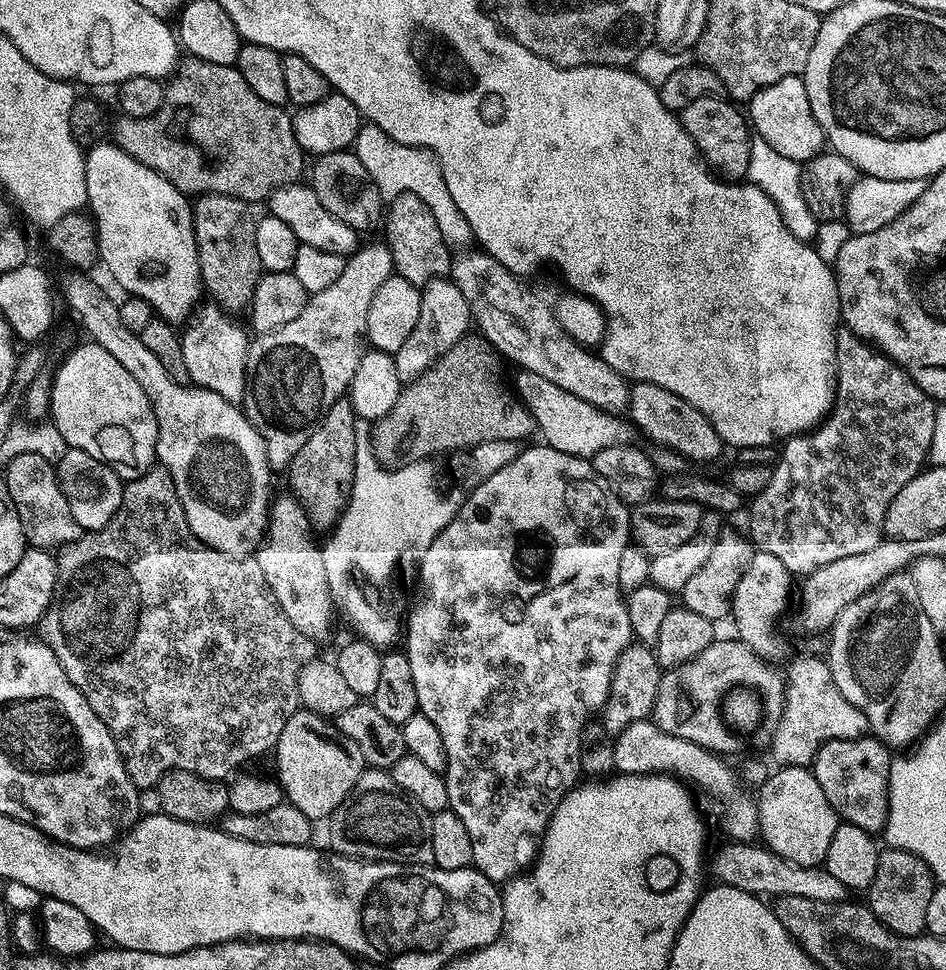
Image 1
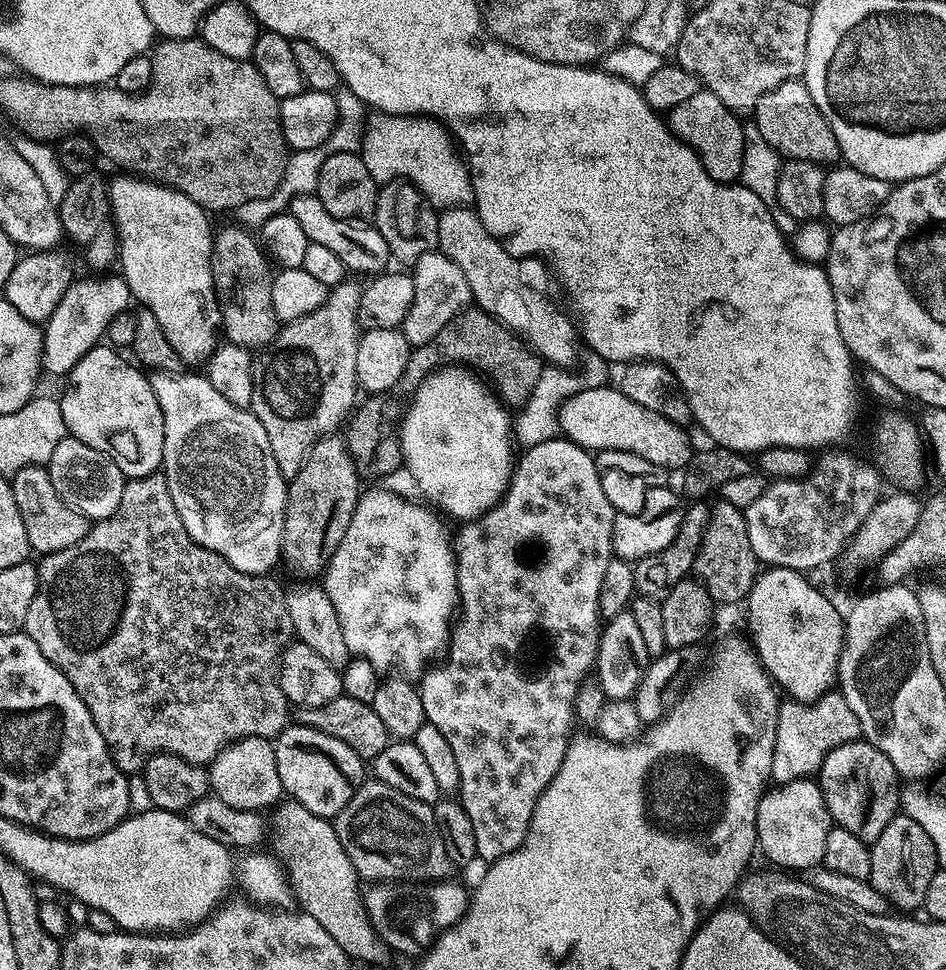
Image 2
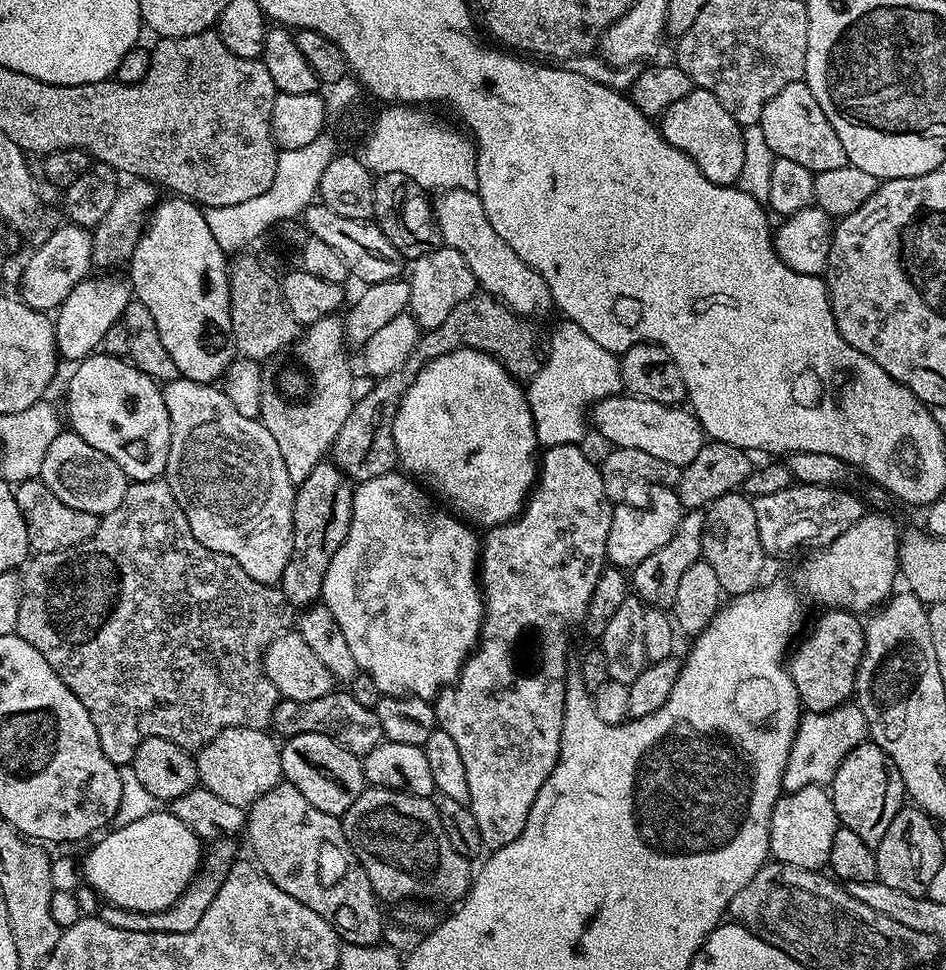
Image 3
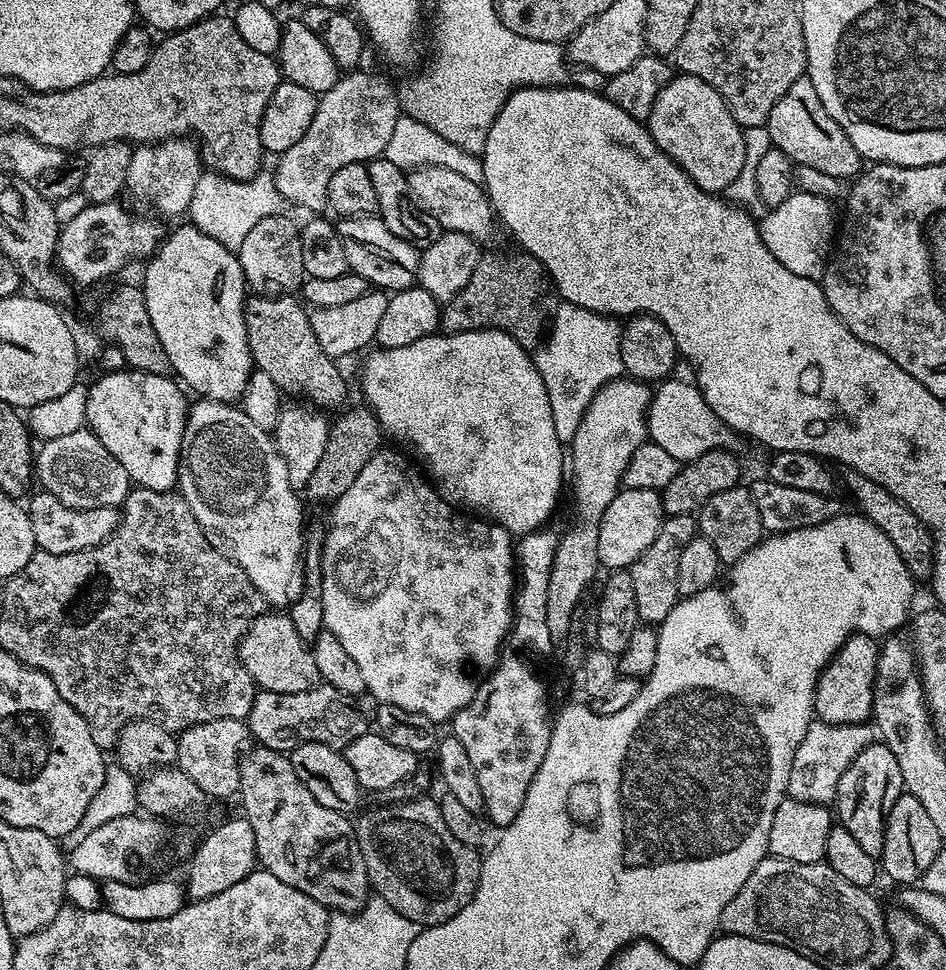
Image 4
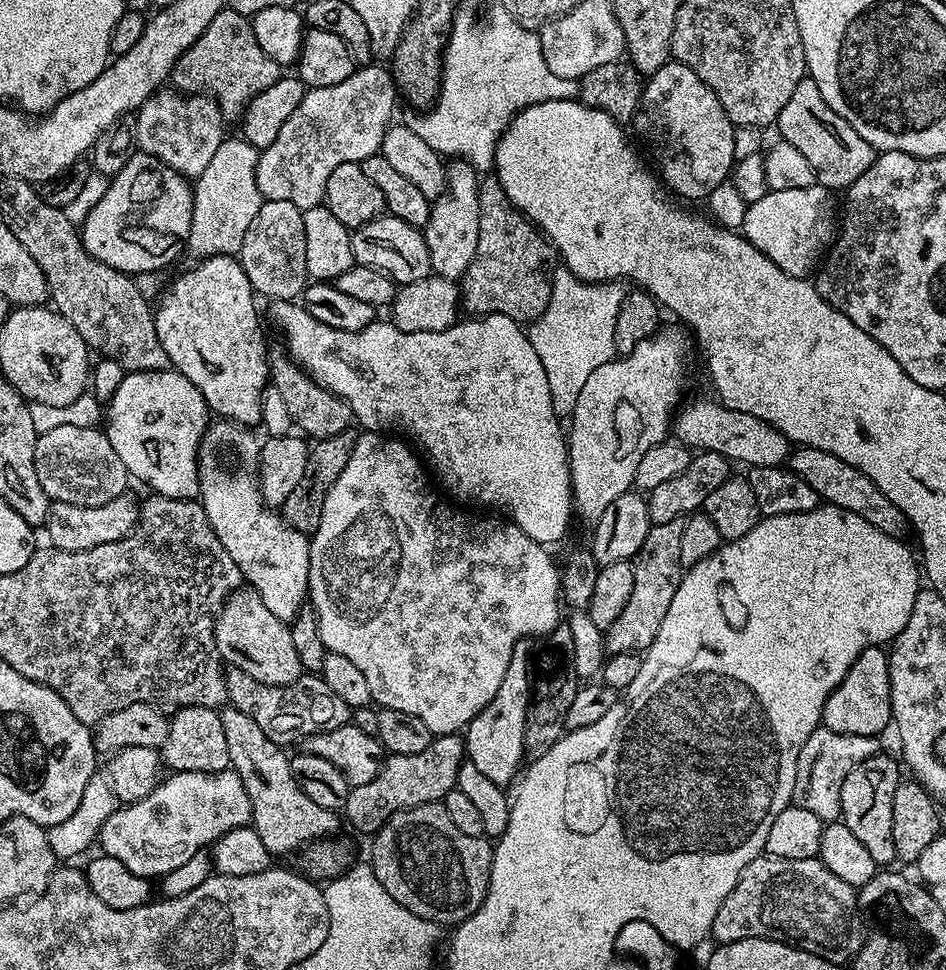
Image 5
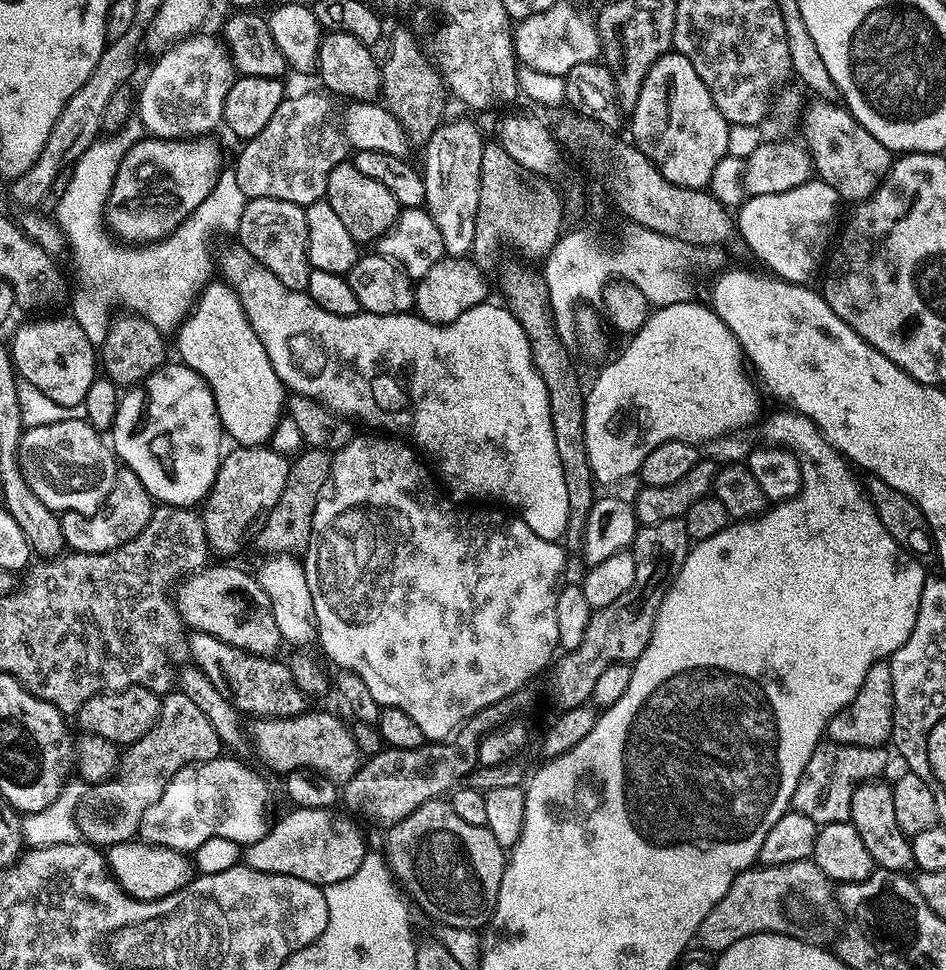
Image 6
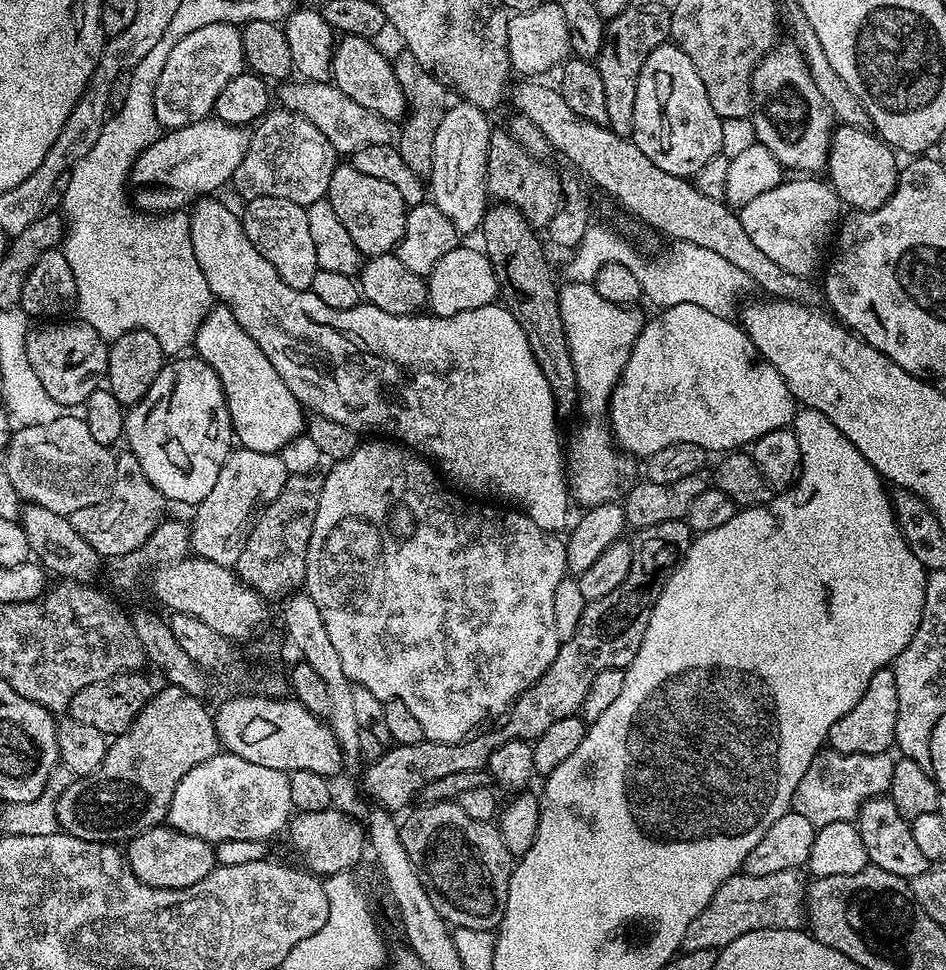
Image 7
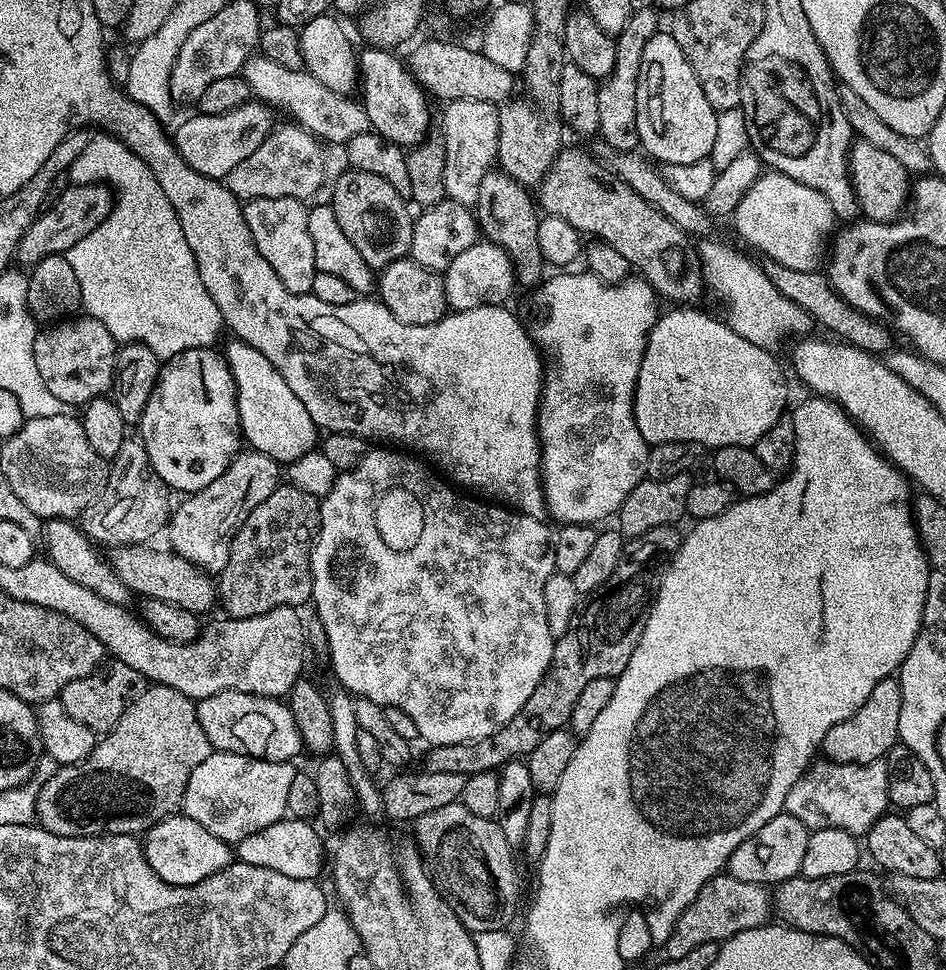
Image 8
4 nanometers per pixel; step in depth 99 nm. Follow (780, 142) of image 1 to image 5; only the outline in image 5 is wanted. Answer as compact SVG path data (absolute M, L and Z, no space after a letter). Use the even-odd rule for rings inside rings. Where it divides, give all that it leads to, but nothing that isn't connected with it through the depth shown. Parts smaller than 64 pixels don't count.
M811 78L794 86L794 94L790 94L790 102L782 106L782 114L775 127L780 128L779 139L792 144L794 150L800 151L806 162L814 166L816 183L829 190L847 190L851 184L858 182L858 178L862 178L862 174L866 174L866 170L870 170L878 155L877 149L872 148L870 142L866 142L866 138L862 138L862 134L846 122L846 118L834 114L834 110L826 106L822 90L818 90Z

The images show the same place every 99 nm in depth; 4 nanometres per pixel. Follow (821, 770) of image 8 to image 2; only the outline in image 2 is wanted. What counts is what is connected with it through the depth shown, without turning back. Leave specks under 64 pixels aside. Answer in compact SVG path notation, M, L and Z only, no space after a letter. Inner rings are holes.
M838 690L825 693L812 704L804 704L793 698L785 699L781 703L776 723L772 780L776 784L785 784L815 777L830 750L838 750L838 746L859 740L861 736L858 714L850 710L850 702L846 702Z

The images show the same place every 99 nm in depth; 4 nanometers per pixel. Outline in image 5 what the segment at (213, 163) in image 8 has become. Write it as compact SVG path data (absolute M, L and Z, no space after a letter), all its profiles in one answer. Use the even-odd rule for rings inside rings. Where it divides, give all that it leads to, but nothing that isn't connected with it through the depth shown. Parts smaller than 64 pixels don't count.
M133 151L122 170L109 179L106 194L102 194L98 206L79 225L80 241L93 258L111 268L164 268L179 258L180 251L185 251L192 225L193 191L193 185L170 166L146 152Z

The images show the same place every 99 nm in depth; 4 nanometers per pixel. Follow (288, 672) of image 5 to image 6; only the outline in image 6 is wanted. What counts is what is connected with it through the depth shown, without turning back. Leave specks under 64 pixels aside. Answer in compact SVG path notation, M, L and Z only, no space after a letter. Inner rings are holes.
M224 564L218 565L217 568L206 567L185 579L174 599L180 616L192 632L214 634L214 638L241 648L251 656L272 658L279 653L276 651L282 648L270 598L266 598L262 586L251 571L227 568Z

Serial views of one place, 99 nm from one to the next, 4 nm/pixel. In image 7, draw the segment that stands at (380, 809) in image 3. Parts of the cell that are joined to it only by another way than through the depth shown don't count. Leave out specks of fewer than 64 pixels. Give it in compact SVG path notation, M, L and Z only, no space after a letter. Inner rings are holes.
M458 802L425 803L423 807L413 807L407 813L409 816L400 824L400 837L410 862L418 870L426 894L430 894L430 902L434 902L434 910L438 910L445 922L458 928L499 929L514 867L514 857L506 850L499 827L492 822L478 822L469 818Z

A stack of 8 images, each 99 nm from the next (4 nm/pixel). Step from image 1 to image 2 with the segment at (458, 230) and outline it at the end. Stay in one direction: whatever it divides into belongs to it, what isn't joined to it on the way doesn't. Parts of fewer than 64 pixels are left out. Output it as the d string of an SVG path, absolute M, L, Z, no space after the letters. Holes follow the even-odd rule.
M371 113L358 154L378 184L408 180L437 210L469 207L474 202L472 180L468 177L467 165L461 160L451 133L431 117Z

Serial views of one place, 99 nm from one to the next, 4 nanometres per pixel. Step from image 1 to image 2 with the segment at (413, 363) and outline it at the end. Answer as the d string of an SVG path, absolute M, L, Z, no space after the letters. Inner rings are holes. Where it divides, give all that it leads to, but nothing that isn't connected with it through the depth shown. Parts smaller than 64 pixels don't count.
M439 250L422 254L422 258L416 260L410 275L414 282L414 302L410 302L402 331L408 345L419 346L430 342L430 338L434 338L438 330L442 330L458 313L469 307L472 291L466 282L466 274L462 274L456 263Z

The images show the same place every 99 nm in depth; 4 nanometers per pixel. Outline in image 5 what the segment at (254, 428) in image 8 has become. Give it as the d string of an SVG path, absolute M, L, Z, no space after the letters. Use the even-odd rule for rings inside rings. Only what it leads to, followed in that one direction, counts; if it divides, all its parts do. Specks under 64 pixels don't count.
M205 256L197 259L195 263L196 265L189 272L182 273L180 278L173 282L172 288L165 294L161 304L155 305L154 315L156 317L156 329L158 330L158 342L162 342L162 346L166 350L169 365L175 371L181 372L186 378L190 378L190 382L194 382L194 386L198 386L202 398L217 417L233 420L236 424L245 426L259 425L264 390L270 384L270 344L264 341L264 332L260 329L260 316L256 313L257 293L252 291L250 278L246 278L246 274L236 256Z

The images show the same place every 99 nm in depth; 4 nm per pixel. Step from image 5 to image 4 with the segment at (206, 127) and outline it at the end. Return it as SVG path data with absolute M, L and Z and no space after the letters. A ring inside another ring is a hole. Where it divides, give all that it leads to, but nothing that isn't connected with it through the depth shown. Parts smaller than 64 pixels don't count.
M172 137L135 147L125 185L127 195L154 204L168 216L187 213L190 199L197 189L198 178L204 173L201 151L190 141L187 137Z

